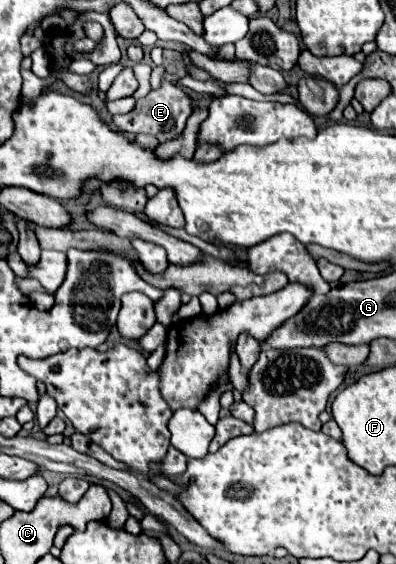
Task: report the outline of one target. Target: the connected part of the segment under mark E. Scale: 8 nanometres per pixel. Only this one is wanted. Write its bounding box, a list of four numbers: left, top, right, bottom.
[112,81,192,143]

